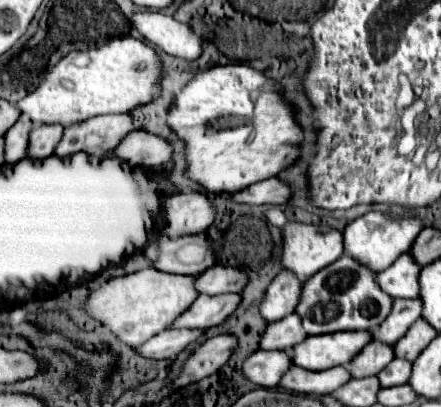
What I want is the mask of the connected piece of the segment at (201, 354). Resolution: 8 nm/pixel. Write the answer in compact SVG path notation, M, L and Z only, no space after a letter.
M220 334L210 340L206 340L184 364L182 372L174 380L174 386L188 386L192 382L198 382L206 376L212 376L218 372L232 356L236 348L236 336L234 334Z

